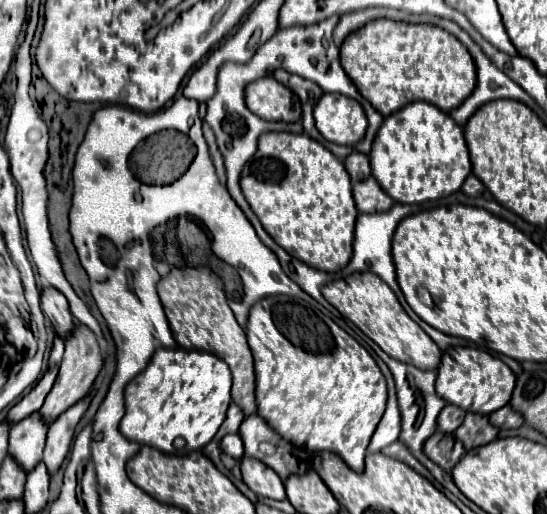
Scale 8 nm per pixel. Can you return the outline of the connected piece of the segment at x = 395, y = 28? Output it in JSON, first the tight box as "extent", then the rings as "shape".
{"extent":[340,18,476,116],"shape":[[[388,18],[368,22],[344,40],[340,46],[340,62],[358,92],[382,116],[390,116],[416,100],[450,112],[476,86],[476,66],[470,52],[452,34],[432,24],[406,24]]]}

